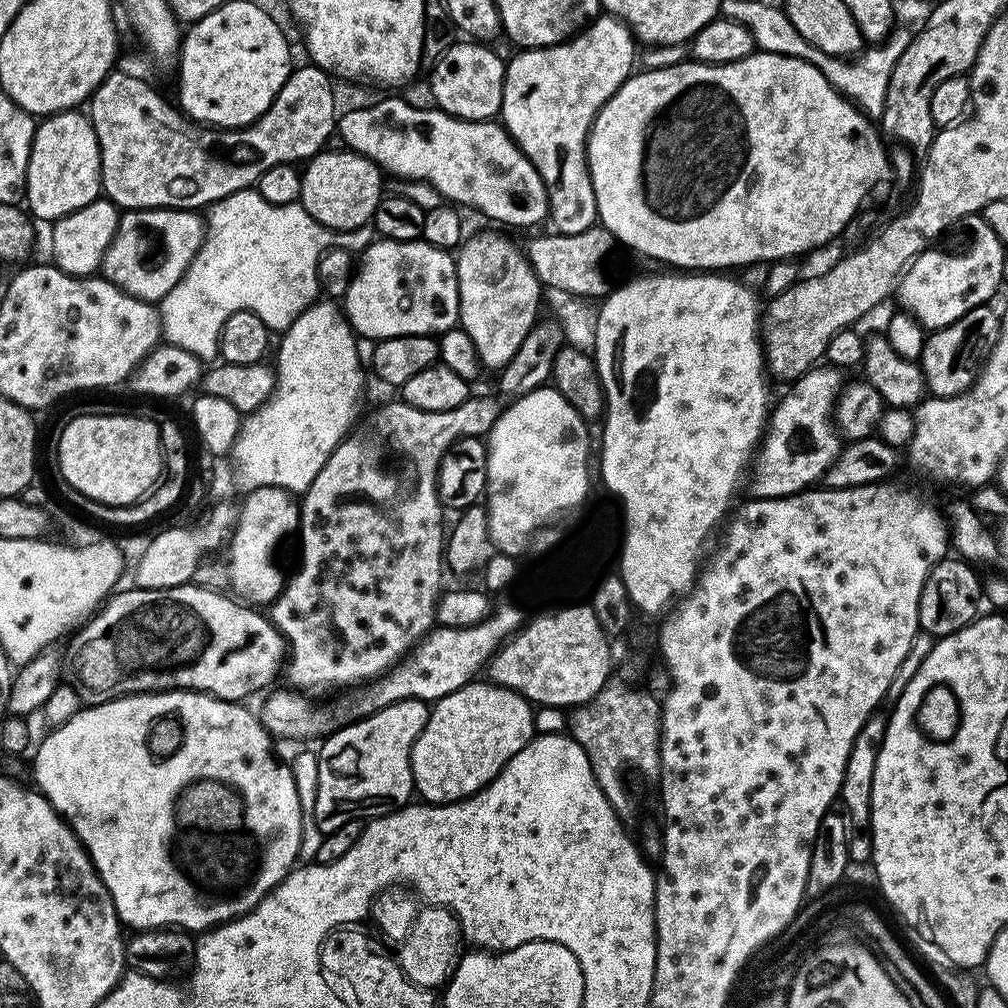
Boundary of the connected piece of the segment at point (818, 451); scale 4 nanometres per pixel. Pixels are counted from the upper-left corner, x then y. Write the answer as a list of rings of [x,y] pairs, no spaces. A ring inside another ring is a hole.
[[[817,366],[811,368],[808,372],[802,373],[800,377],[794,381],[791,381],[787,385],[788,388],[784,392],[784,397],[780,401],[775,401],[774,407],[771,409],[770,417],[768,420],[768,426],[764,434],[763,441],[754,457],[754,467],[750,472],[750,484],[752,480],[752,493],[751,495],[756,498],[771,498],[773,496],[793,496],[799,492],[811,489],[813,486],[819,485],[823,481],[824,475],[830,470],[832,463],[835,462],[840,456],[840,450],[842,447],[842,437],[836,427],[835,415],[836,415],[836,400],[840,397],[840,390],[846,383],[845,373],[841,369],[835,366]]]

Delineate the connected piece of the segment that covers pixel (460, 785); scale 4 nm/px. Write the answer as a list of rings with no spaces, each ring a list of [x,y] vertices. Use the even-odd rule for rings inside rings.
[[[469,682],[453,693],[446,694],[431,705],[428,721],[418,734],[412,747],[412,783],[415,791],[420,792],[430,804],[454,804],[474,795],[485,788],[503,768],[510,758],[518,754],[528,741],[533,739],[532,711],[533,705],[525,700],[520,693],[504,688],[500,684],[485,682]]]

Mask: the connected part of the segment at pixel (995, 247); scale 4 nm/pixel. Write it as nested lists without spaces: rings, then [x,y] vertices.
[[[983,215],[963,216],[959,227],[968,228],[972,241],[961,252],[943,252],[940,246],[932,246],[920,253],[898,281],[899,307],[910,312],[925,330],[935,330],[958,322],[962,314],[987,305],[988,300],[1000,288],[1005,279],[1002,274],[1002,258],[1006,255],[1005,245],[986,226]]]

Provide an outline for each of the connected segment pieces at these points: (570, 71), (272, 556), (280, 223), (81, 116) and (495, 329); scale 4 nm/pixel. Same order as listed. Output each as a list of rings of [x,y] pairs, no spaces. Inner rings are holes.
[[[601,14],[571,40],[549,48],[525,48],[507,61],[499,119],[512,141],[538,170],[548,191],[548,215],[556,232],[578,234],[597,223],[594,186],[588,173],[588,131],[605,102],[633,75],[638,64],[636,47],[638,41],[628,25],[616,16]]]
[[[284,488],[255,489],[247,493],[243,499],[244,506],[241,505],[236,530],[230,541],[231,587],[237,588],[241,597],[249,596],[244,598],[249,601],[257,600],[252,601],[257,605],[268,606],[279,596],[286,583],[286,571],[284,572],[283,566],[276,561],[276,551],[283,540],[288,540],[291,536],[293,539],[297,535],[300,526],[300,506],[297,497]]]
[[[252,188],[238,190],[208,205],[204,241],[189,268],[182,274],[181,280],[159,301],[163,339],[182,350],[190,350],[190,354],[194,354],[202,362],[212,362],[217,359],[220,331],[230,314],[253,312],[258,314],[258,318],[262,318],[262,322],[273,333],[283,333],[321,295],[318,262],[322,253],[327,248],[341,248],[360,254],[373,239],[374,232],[371,227],[338,232],[334,228],[319,224],[299,202],[275,204],[266,202],[266,198],[262,198],[262,194]]]
[[[80,110],[43,117],[36,126],[26,170],[27,211],[37,221],[55,222],[74,210],[82,210],[82,206],[94,202],[101,192],[100,147],[91,119]]]
[[[480,232],[477,236],[469,235],[461,243],[455,253],[456,281],[458,282],[458,298],[460,299],[459,327],[470,334],[470,342],[474,342],[474,350],[478,350],[478,358],[485,369],[500,370],[511,361],[526,334],[538,323],[536,311],[540,308],[540,292],[542,285],[530,266],[527,255],[520,252],[508,240],[495,236],[492,232]]]

